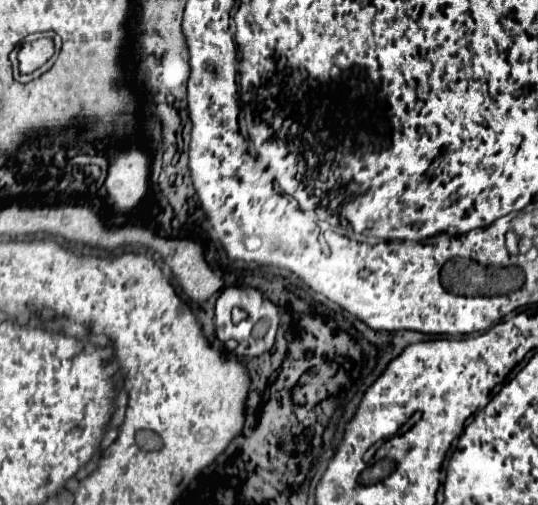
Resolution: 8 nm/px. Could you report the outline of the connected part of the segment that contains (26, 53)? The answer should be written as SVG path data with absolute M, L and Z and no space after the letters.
M41 37L33 43L23 43L19 51L19 69L21 73L33 73L41 65L45 65L53 55L53 39Z

